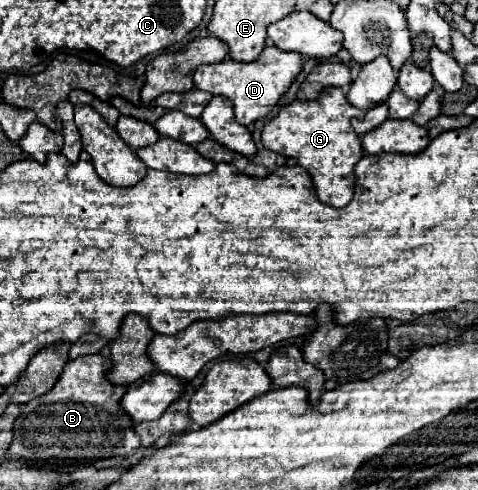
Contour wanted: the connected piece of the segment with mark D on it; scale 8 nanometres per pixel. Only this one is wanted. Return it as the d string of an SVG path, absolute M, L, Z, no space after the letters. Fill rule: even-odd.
M267 44L257 60L245 64L235 60L225 60L219 64L207 64L199 66L193 74L193 82L197 90L205 90L213 96L225 96L233 100L235 106L235 118L239 124L249 126L261 118L267 118L271 108L277 106L279 98L291 88L299 72L303 70L301 54L295 52L281 52L277 46Z

